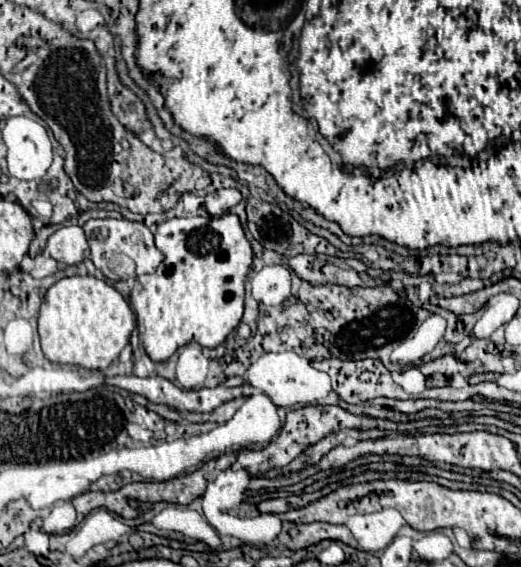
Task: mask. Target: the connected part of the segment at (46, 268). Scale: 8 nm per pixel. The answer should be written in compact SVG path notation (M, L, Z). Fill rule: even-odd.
M43 252L35 258L35 268L29 272L33 278L45 278L49 274L55 274L59 270L57 262L49 256L49 252Z

